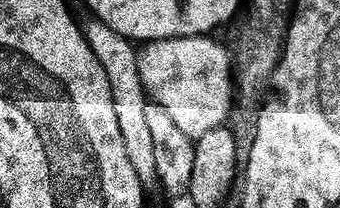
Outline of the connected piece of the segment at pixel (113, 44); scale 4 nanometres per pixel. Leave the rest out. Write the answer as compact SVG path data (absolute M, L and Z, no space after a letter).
M91 18L87 24L84 23L82 34L107 76L115 118L118 121L119 132L122 133L123 148L126 149L127 160L130 161L131 168L139 177L142 189L151 190L151 187L155 188L158 185L158 180L155 172L155 155L152 150L152 135L148 129L147 121L146 104L149 100L138 74L138 53L128 39L115 33L109 25L98 18Z

